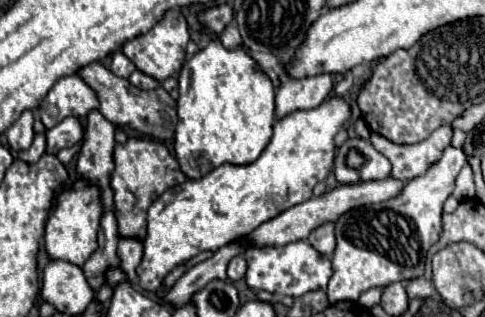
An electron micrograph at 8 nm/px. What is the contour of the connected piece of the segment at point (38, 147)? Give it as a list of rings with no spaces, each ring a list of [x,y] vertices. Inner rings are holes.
[[[45,134],[35,135],[32,145],[28,150],[19,153],[18,158],[26,163],[35,163],[46,151]]]

